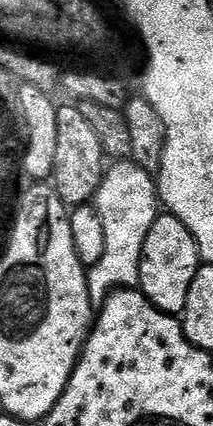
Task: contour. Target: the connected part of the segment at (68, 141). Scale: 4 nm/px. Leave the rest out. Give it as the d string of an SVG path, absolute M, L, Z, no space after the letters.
M78 106L59 108L57 114L57 155L53 158L53 170L49 177L55 193L68 209L90 205L103 181L105 153L97 134L89 126L85 114Z

